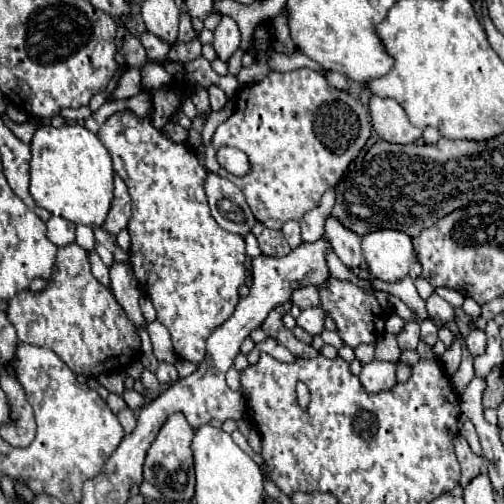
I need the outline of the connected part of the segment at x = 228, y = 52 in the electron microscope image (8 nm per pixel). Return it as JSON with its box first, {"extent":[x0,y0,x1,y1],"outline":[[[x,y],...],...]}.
{"extent":[213,17,241,61],"outline":[[[223,17],[213,33],[215,33],[213,47],[215,47],[217,55],[219,55],[219,59],[227,61],[239,49],[239,43],[241,43],[239,27],[231,17]]]}

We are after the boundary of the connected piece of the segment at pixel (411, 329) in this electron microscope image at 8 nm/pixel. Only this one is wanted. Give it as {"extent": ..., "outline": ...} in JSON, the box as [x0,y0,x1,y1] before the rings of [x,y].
{"extent":[397,321,419,351],"outline":[[[415,321],[405,323],[405,329],[397,335],[397,343],[399,343],[399,347],[403,351],[405,349],[415,351],[417,349],[417,343],[419,343],[419,323],[415,323]]]}

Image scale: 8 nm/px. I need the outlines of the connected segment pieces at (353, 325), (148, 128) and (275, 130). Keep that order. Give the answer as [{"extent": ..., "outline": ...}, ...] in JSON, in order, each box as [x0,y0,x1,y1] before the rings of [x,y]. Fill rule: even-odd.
[{"extent":[297,277,387,347],"outline":[[[329,277],[323,285],[317,287],[319,291],[319,305],[303,309],[297,317],[297,325],[303,327],[311,335],[319,335],[325,329],[325,319],[331,317],[337,325],[337,333],[343,339],[345,345],[357,347],[361,343],[377,343],[383,335],[383,327],[387,321],[387,309],[383,309],[377,301],[377,297],[369,291],[363,291],[359,285],[351,281],[339,281],[335,277]]]},{"extent":[99,113,245,363],"outline":[[[115,113],[99,129],[99,141],[113,159],[115,173],[125,181],[133,199],[133,215],[129,219],[129,263],[141,289],[153,301],[157,321],[163,323],[173,339],[173,349],[179,359],[201,363],[209,333],[225,323],[233,313],[239,295],[237,289],[245,283],[245,243],[241,235],[223,231],[209,213],[203,191],[205,167],[193,147],[187,143],[171,143],[151,125],[151,117],[139,119],[133,113]]]},{"extent":[205,69,371,229],"outline":[[[295,69],[295,71],[289,71],[289,73],[269,73],[269,75],[267,75],[265,79],[261,79],[259,83],[247,85],[247,87],[243,87],[243,89],[237,93],[233,117],[229,117],[223,125],[219,125],[217,131],[215,131],[215,135],[213,135],[213,139],[205,145],[205,167],[207,167],[207,171],[211,171],[211,173],[221,173],[223,177],[227,177],[229,181],[233,181],[233,183],[245,193],[247,203],[249,203],[249,207],[251,207],[251,211],[253,211],[253,215],[255,215],[255,219],[257,219],[259,223],[263,223],[263,225],[269,227],[269,229],[281,229],[281,225],[287,223],[287,221],[291,221],[291,219],[293,219],[293,221],[301,221],[301,217],[303,217],[307,211],[315,209],[315,207],[321,203],[321,195],[323,195],[327,189],[331,189],[331,187],[335,187],[335,185],[339,183],[339,179],[343,177],[343,173],[345,173],[345,169],[349,167],[349,163],[359,155],[359,151],[361,151],[363,145],[367,143],[369,135],[371,135],[371,117],[369,117],[369,113],[365,111],[365,107],[361,105],[361,101],[359,101],[357,97],[349,95],[347,91],[339,91],[339,89],[331,87],[331,85],[327,83],[327,79],[325,79],[323,73],[313,71],[313,69]],[[221,147],[237,147],[237,149],[245,151],[245,153],[249,155],[249,161],[251,161],[251,173],[245,175],[245,177],[237,177],[237,175],[227,173],[227,171],[219,165],[219,161],[217,161],[217,151],[219,151]]]}]

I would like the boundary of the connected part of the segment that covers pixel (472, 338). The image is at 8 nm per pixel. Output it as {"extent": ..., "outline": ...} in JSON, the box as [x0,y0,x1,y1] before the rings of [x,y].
{"extent":[465,329,487,357],"outline":[[[475,329],[475,331],[471,331],[471,333],[467,335],[465,343],[467,343],[467,349],[469,349],[471,357],[479,357],[479,355],[483,355],[483,353],[485,353],[487,337],[485,337],[485,333],[483,333],[483,331],[477,331],[477,329]]]}

